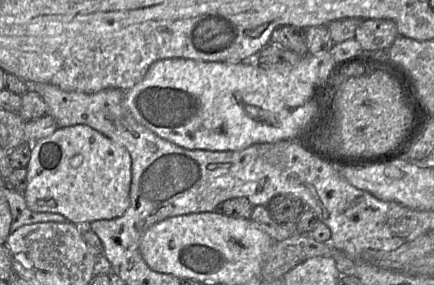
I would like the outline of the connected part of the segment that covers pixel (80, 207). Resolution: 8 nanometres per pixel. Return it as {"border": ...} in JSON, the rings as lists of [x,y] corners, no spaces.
{"border":[[[77,124],[58,128],[52,135],[32,143],[31,157],[26,168],[27,187],[24,198],[33,212],[59,213],[77,226],[87,226],[95,220],[120,217],[130,205],[130,152],[88,125]]]}

